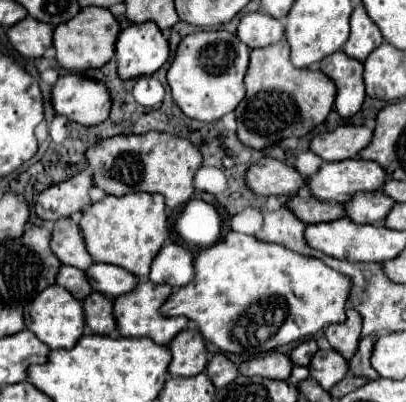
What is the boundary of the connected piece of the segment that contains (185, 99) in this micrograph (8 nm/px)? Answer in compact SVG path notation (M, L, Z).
M205 30L185 36L167 72L171 94L181 112L199 122L215 122L233 112L245 98L243 78L249 66L249 46L227 30Z

